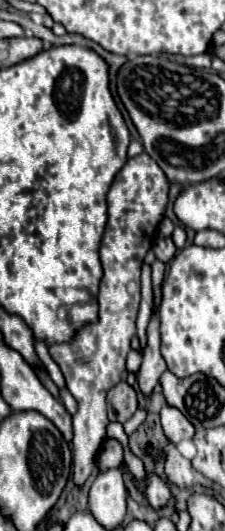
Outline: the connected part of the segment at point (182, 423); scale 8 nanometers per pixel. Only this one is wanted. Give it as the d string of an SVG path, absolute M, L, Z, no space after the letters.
M164 405L160 411L160 419L162 419L162 429L166 433L166 437L176 445L182 439L192 439L194 437L194 425L174 407Z

